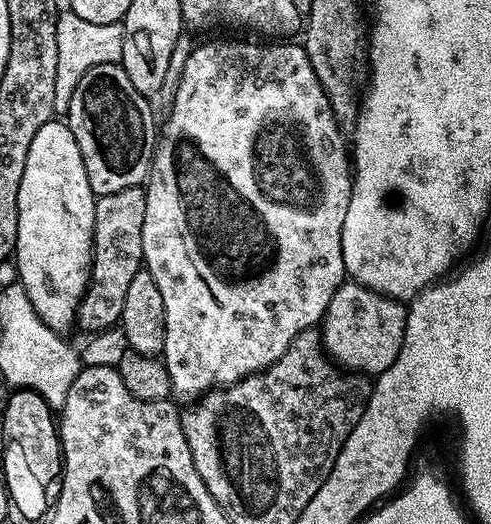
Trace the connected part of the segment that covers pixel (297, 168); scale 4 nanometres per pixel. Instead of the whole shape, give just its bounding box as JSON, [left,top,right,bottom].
[142,41,354,399]

